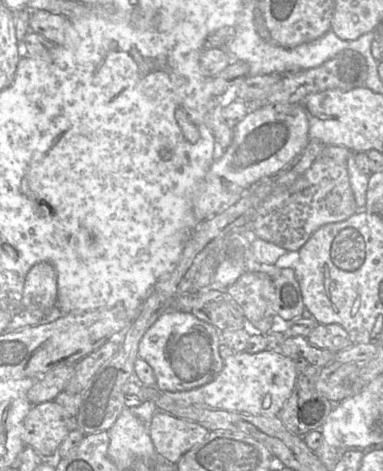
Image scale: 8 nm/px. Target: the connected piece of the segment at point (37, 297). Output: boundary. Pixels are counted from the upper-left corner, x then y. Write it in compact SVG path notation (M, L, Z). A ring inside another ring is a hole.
M49 262L31 267L25 277L22 306L34 314L48 314L56 307L57 272Z

